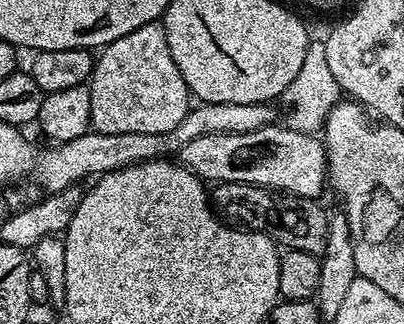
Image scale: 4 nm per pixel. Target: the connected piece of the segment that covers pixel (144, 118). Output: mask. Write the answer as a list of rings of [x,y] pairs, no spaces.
[[[158,21],[136,27],[136,31],[128,31],[128,35],[120,35],[120,39],[115,41],[105,42],[94,62],[94,73],[90,76],[88,88],[92,95],[90,124],[95,133],[170,132],[192,108],[191,91],[184,83],[184,75],[180,75],[180,67],[176,67],[176,59],[172,59],[172,51],[168,51],[166,32]]]

